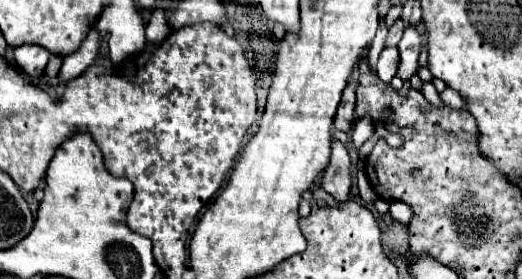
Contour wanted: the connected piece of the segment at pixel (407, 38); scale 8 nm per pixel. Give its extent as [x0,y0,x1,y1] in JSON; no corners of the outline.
[396,26,422,80]

